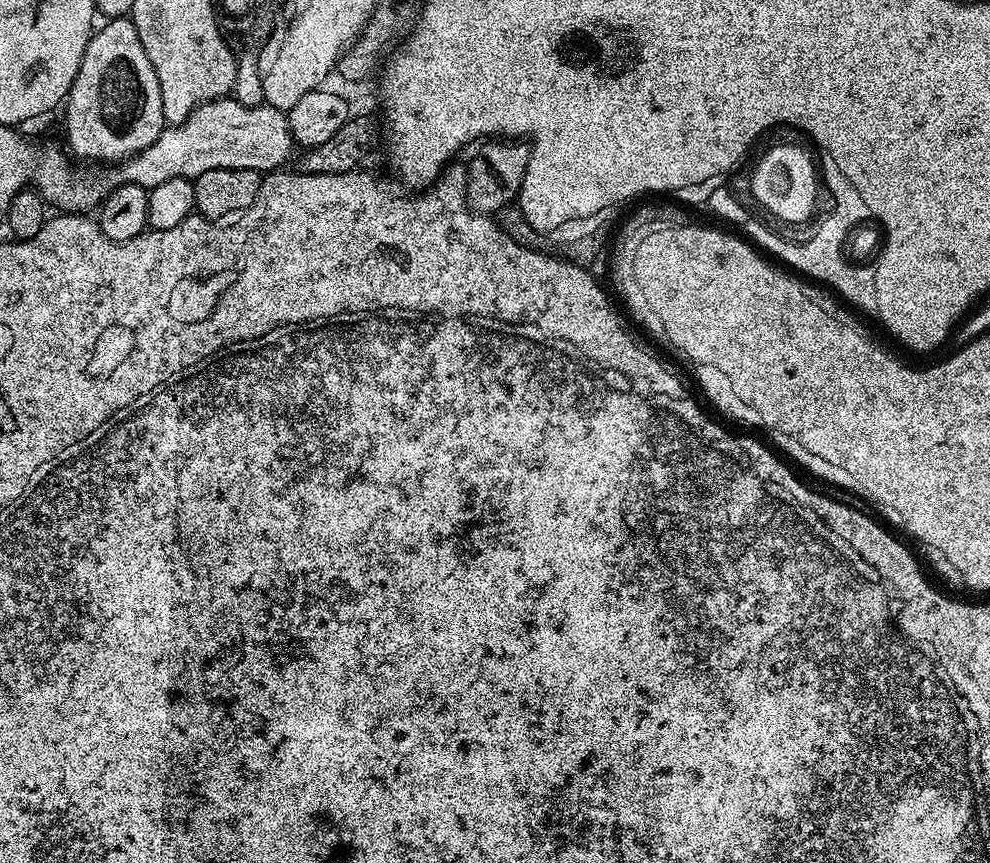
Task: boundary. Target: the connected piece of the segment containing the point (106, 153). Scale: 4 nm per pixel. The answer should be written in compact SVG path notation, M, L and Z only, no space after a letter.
M112 18L104 22L101 28L99 25L93 31L86 46L86 54L82 58L82 66L68 94L67 108L66 148L73 157L81 156L84 160L96 160L92 162L119 162L146 150L146 146L150 146L159 138L166 125L162 114L162 94L158 86L158 74L154 74L154 66L150 66L150 58L146 58L146 50L142 50L142 38L138 38L138 30L134 30L132 19Z

